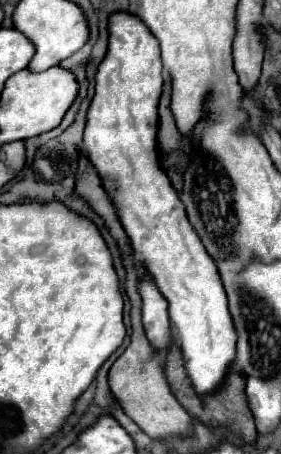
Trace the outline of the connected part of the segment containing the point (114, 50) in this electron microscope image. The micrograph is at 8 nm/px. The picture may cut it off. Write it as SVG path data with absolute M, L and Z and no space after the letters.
M114 12L108 18L108 52L100 62L94 76L94 98L88 108L86 128L84 128L84 146L88 158L100 172L104 180L104 188L112 194L112 200L118 208L118 216L126 234L130 236L134 252L138 252L146 264L146 270L152 274L158 290L168 300L168 314L174 326L176 338L184 352L184 362L188 368L188 376L196 386L196 392L208 394L220 386L224 380L228 366L236 356L236 332L232 326L232 318L228 312L226 292L220 282L220 274L216 270L214 260L204 250L196 230L186 218L186 210L178 198L178 192L172 188L172 182L160 168L158 160L158 100L162 92L162 58L160 44L148 26L130 12Z

